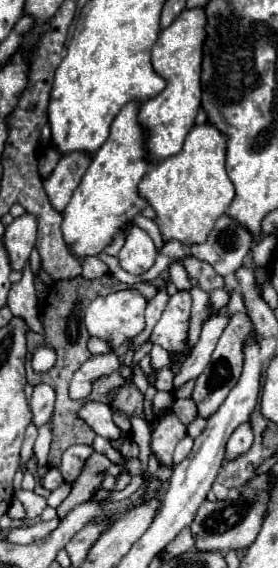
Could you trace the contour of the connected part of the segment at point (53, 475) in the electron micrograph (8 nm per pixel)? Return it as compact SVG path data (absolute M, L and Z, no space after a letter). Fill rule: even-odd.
M49 469L47 471L47 475L45 475L45 489L53 491L53 489L57 489L63 483L65 483L65 479L61 477L61 471L59 469Z

